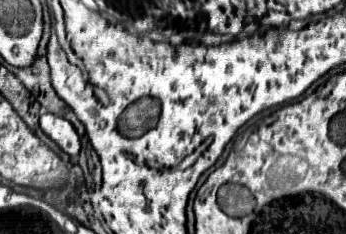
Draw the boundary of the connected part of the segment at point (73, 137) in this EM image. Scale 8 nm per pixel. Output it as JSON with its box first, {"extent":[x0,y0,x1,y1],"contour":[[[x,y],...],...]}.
{"extent":[41,114,81,158],"contour":[[[43,114],[41,116],[41,130],[53,140],[57,142],[57,146],[69,154],[71,158],[77,158],[79,154],[79,148],[81,148],[81,142],[79,142],[79,136],[73,128],[73,124],[61,116],[55,116],[55,114]]]}

